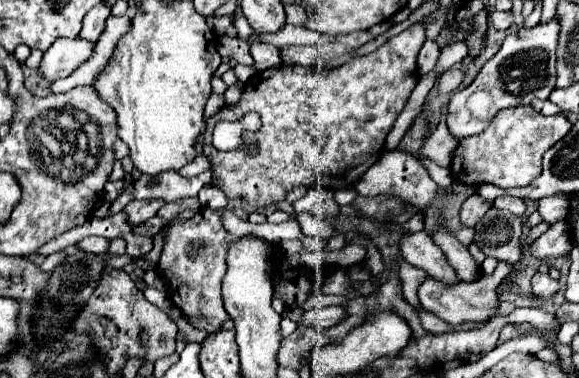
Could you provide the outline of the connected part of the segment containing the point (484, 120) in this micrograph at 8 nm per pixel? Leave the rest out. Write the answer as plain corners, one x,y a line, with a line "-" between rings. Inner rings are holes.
556,18
536,28
518,28
512,36
506,36
500,50
482,66
470,86
456,92
448,106
446,124
456,140
484,132
492,118
506,108
530,106
534,98
548,100
556,86
556,44
560,26

